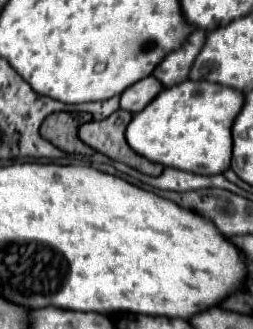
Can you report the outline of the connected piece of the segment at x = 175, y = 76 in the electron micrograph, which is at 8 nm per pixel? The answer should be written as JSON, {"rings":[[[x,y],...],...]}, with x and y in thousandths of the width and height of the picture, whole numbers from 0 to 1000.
{"rings":[[[775,88],[775,94],[735,119],[735,131],[719,137],[719,149],[672,161],[672,167],[609,210],[617,240],[640,246],[648,264],[680,264],[680,258],[704,258],[704,252],[719,252],[719,246],[743,240],[751,204],[759,204],[775,167],[791,161],[814,106],[822,106],[822,100],[814,100],[806,88]]]}

